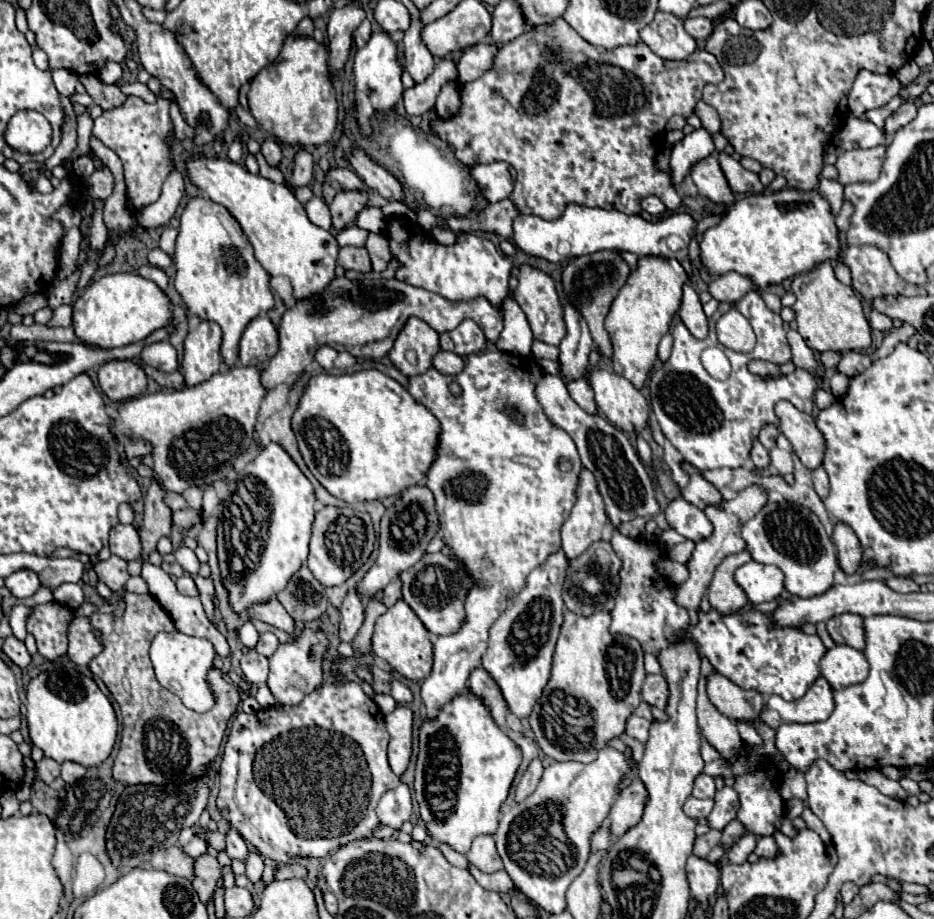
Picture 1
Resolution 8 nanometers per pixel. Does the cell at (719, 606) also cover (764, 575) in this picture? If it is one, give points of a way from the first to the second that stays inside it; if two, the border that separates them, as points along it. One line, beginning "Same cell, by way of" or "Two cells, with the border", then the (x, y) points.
Two cells, with the border (749, 603), (746, 593), (734, 580), (734, 572), (736, 568), (743, 566), (751, 559)

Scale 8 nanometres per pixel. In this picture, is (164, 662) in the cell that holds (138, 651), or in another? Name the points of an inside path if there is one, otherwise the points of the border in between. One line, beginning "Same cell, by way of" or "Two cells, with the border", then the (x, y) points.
Two cells, with the border (175, 631), (158, 632), (154, 636), (149, 649), (149, 659), (152, 661), (153, 671), (158, 682), (170, 692), (176, 694), (186, 708), (192, 710)

